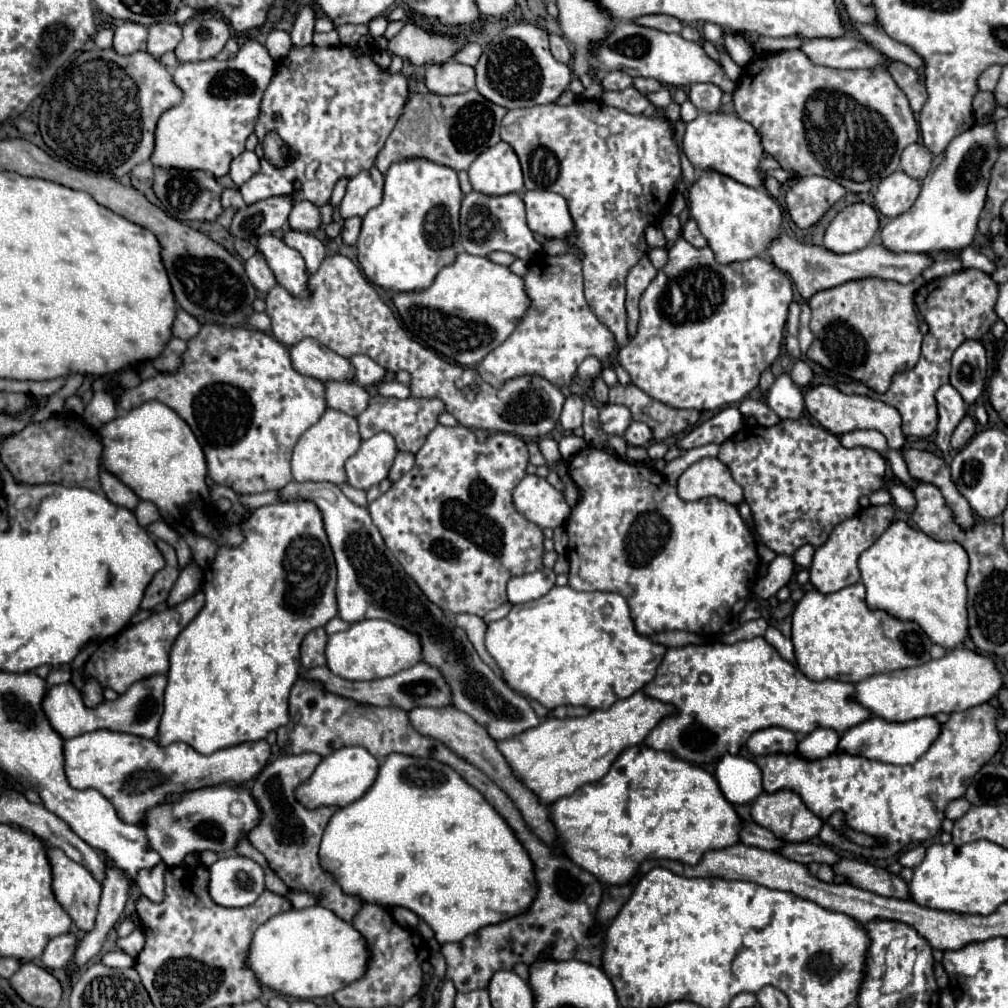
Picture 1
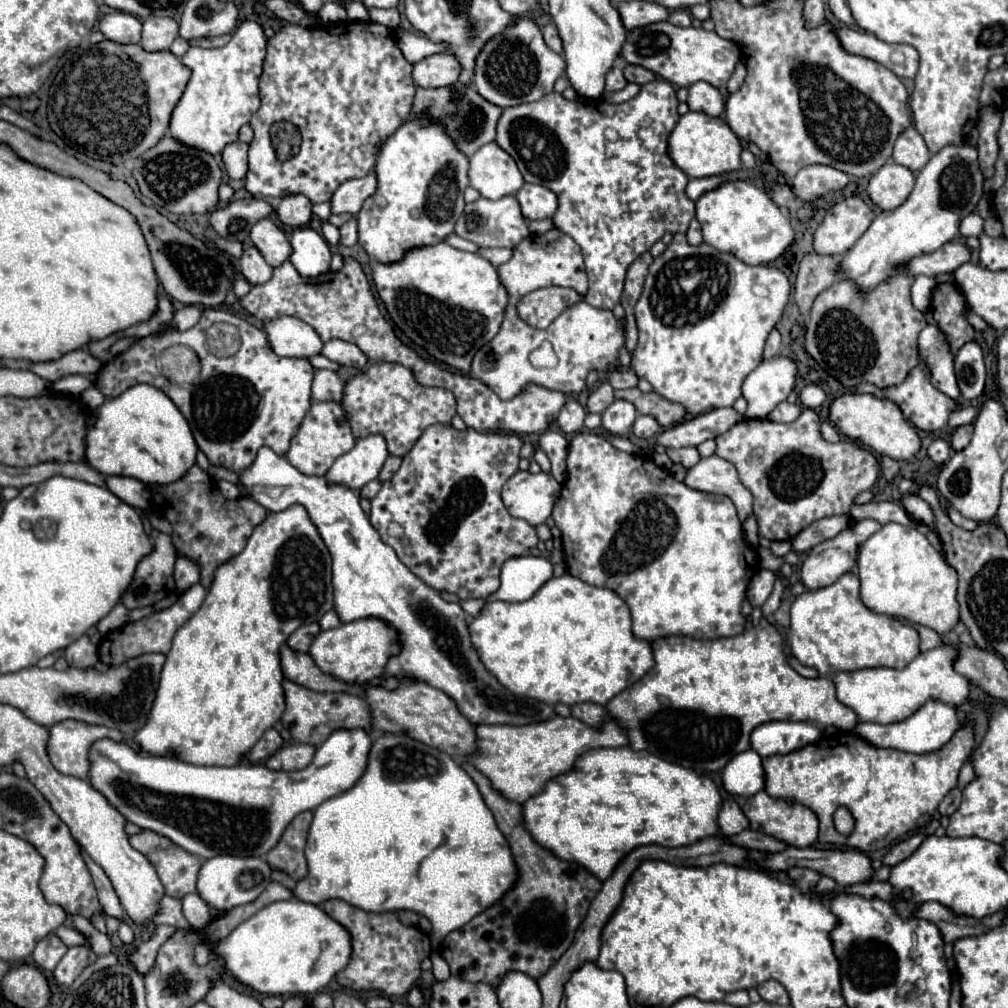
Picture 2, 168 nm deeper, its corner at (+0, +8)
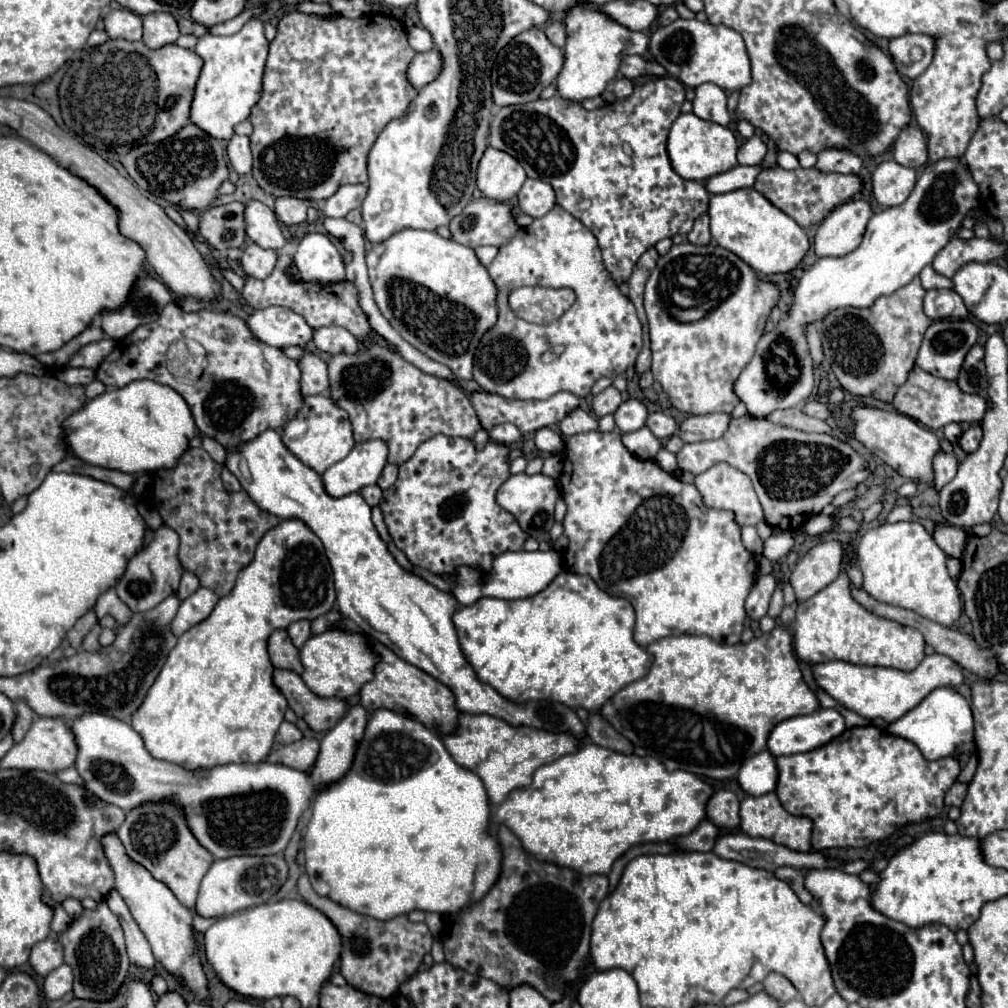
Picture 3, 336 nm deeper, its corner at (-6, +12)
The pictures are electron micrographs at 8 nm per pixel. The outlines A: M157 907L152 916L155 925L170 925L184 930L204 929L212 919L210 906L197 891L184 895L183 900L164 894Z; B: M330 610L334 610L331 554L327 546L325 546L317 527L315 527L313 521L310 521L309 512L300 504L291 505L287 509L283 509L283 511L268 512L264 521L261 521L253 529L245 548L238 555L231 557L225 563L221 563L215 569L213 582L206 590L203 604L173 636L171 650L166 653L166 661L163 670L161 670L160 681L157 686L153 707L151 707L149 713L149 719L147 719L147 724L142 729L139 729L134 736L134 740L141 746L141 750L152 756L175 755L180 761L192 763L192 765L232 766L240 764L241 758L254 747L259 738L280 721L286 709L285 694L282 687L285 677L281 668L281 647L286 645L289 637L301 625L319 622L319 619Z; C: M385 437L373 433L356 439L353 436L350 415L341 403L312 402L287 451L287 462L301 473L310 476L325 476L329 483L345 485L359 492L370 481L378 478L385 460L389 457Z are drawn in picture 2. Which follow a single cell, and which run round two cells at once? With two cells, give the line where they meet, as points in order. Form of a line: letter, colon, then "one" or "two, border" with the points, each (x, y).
A: two, border (182, 900), (181, 909), (190, 927)
B: one
C: two, border (356, 439), (354, 445), (343, 452), (330, 465), (325, 475)

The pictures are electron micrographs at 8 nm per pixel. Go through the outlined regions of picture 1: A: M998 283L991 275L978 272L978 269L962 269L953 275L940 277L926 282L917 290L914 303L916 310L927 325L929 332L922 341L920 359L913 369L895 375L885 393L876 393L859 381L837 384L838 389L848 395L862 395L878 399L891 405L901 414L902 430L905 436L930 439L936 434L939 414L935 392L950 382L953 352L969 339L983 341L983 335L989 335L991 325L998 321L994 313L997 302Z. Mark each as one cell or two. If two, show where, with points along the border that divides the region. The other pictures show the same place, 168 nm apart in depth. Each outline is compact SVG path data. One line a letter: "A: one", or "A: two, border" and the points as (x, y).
A: one

